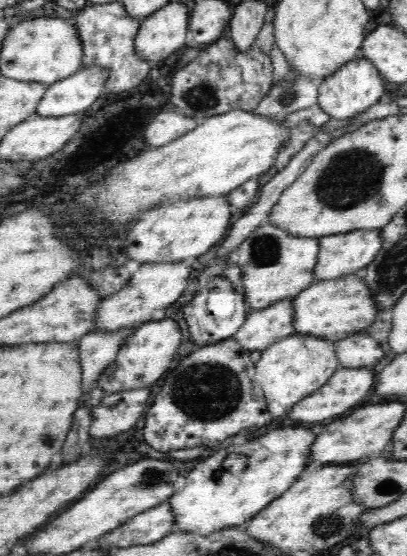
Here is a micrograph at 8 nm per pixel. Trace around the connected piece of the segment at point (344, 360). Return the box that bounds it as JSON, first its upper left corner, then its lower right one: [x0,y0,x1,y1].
[334,332,388,369]

